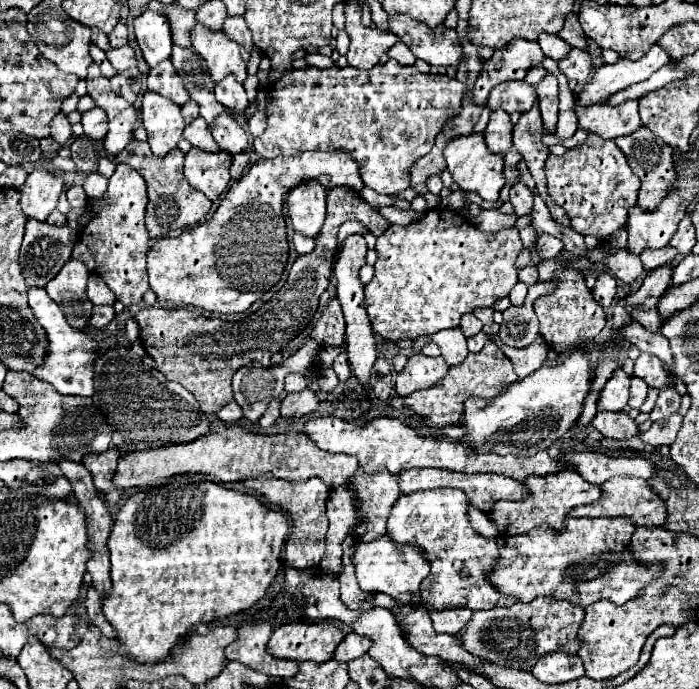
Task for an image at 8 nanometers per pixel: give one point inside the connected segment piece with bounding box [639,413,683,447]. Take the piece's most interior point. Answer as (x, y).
(663, 432)

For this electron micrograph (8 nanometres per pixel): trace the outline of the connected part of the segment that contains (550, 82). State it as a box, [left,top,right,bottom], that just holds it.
[537,73,559,135]

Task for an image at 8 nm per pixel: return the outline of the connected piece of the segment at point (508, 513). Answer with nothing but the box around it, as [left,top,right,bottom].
[487,469,601,535]

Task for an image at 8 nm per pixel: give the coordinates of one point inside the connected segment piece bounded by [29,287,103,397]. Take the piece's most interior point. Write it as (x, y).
(68, 366)

